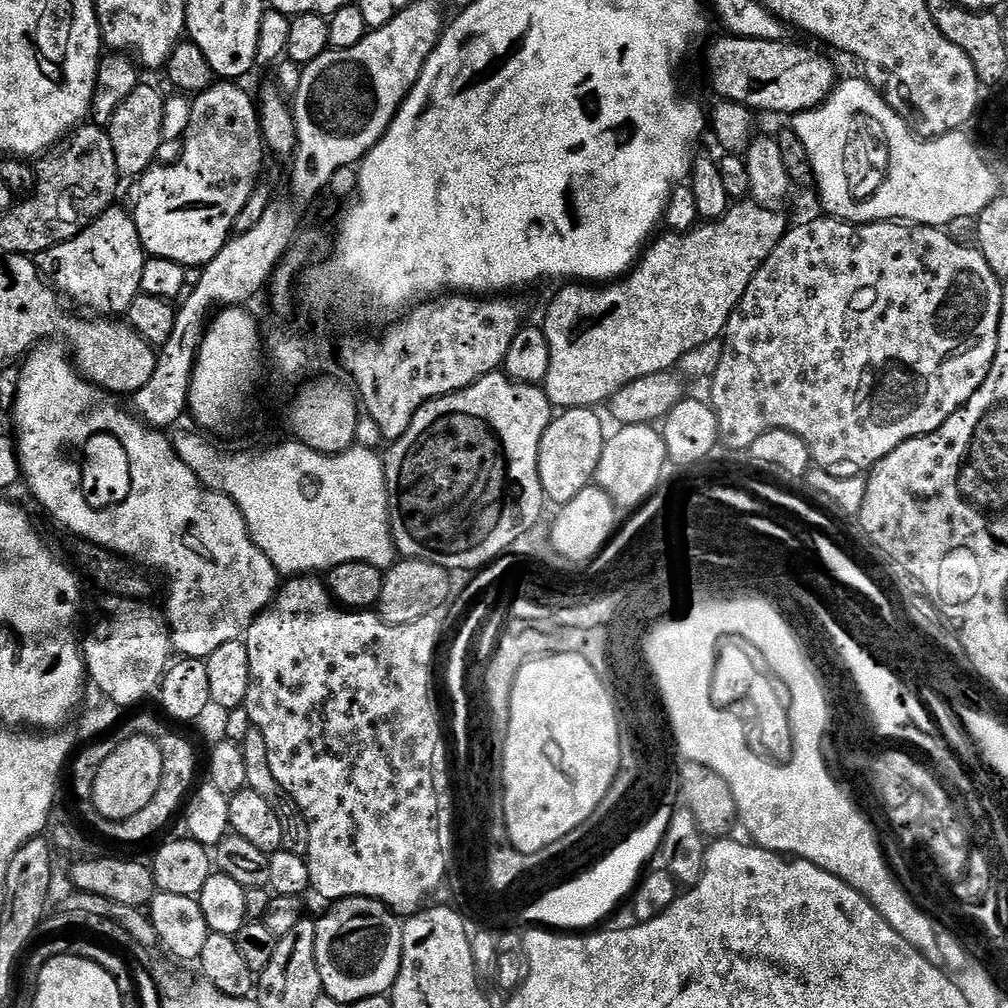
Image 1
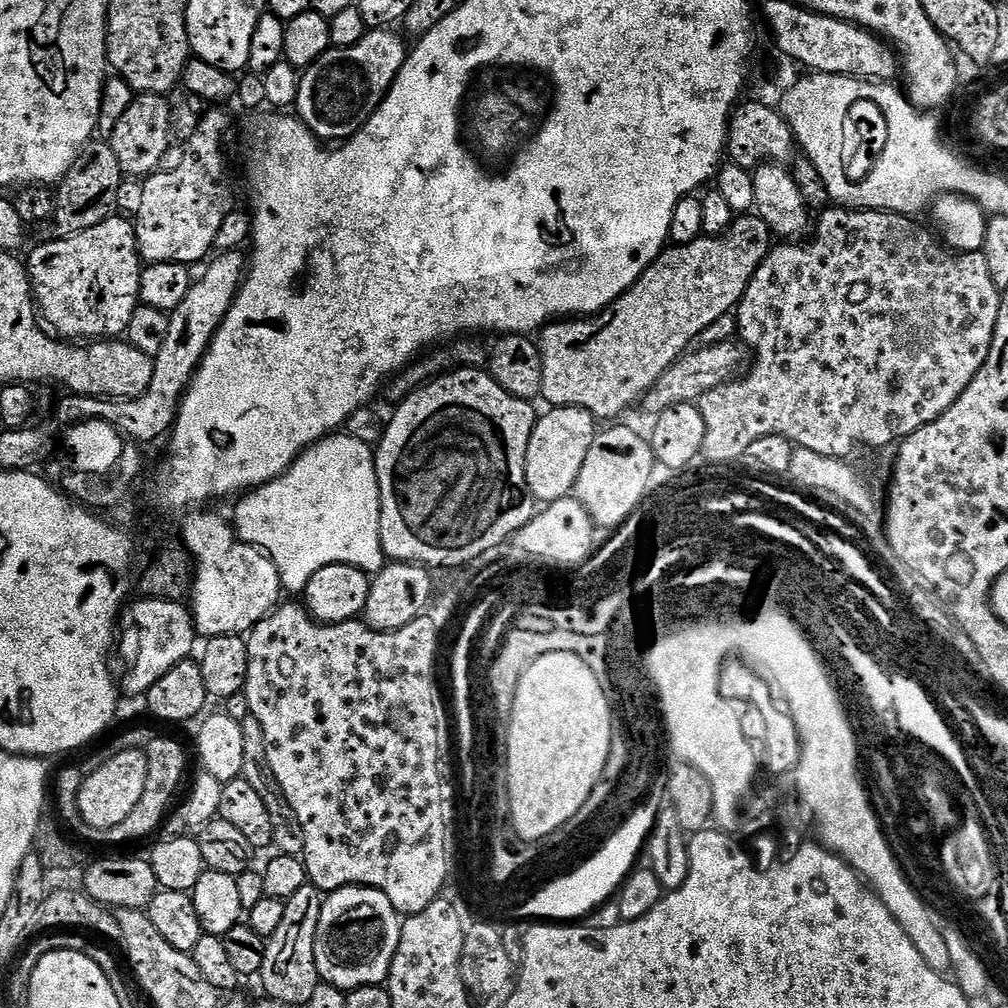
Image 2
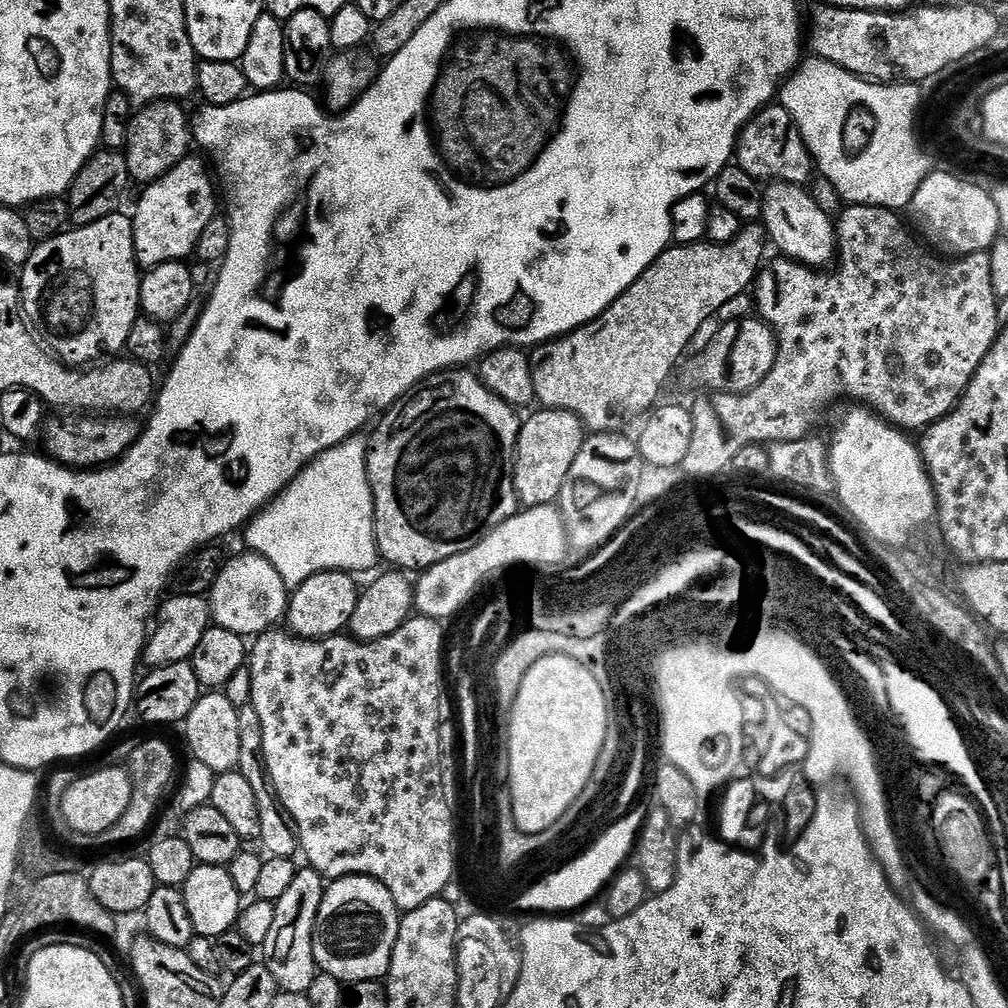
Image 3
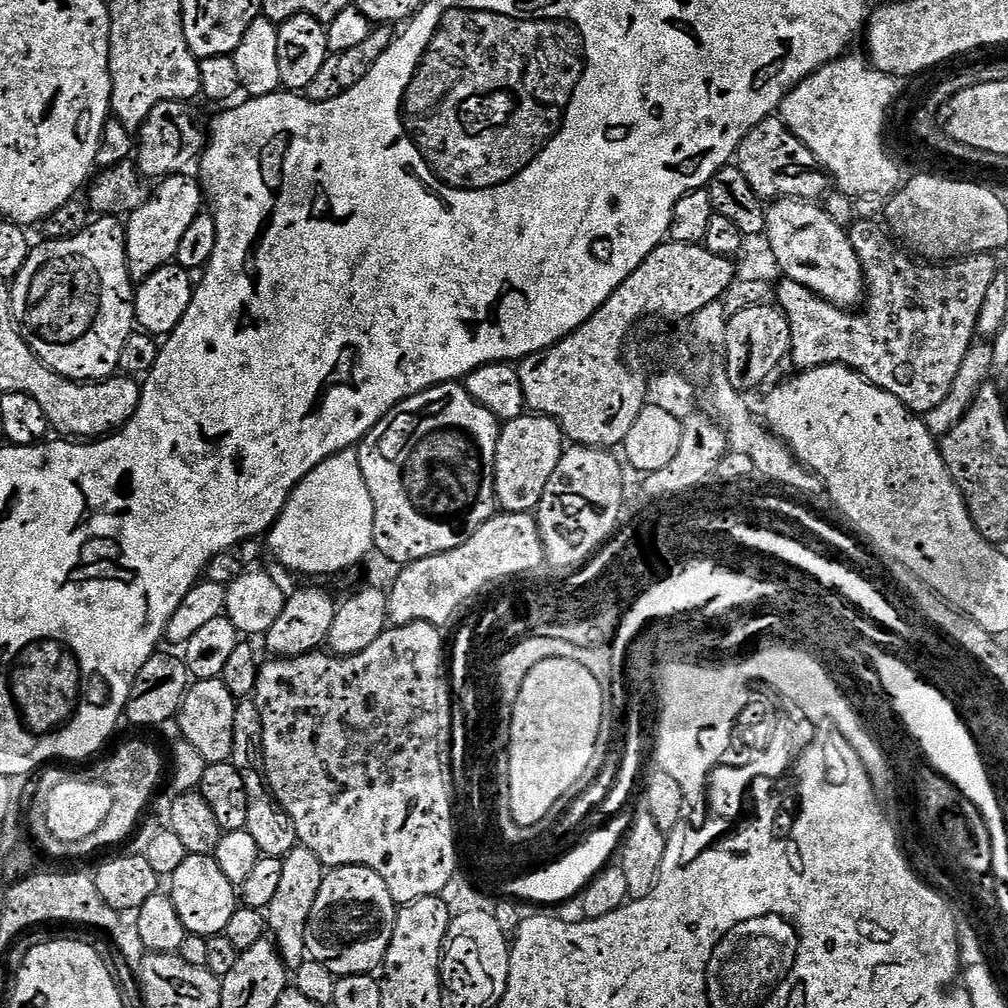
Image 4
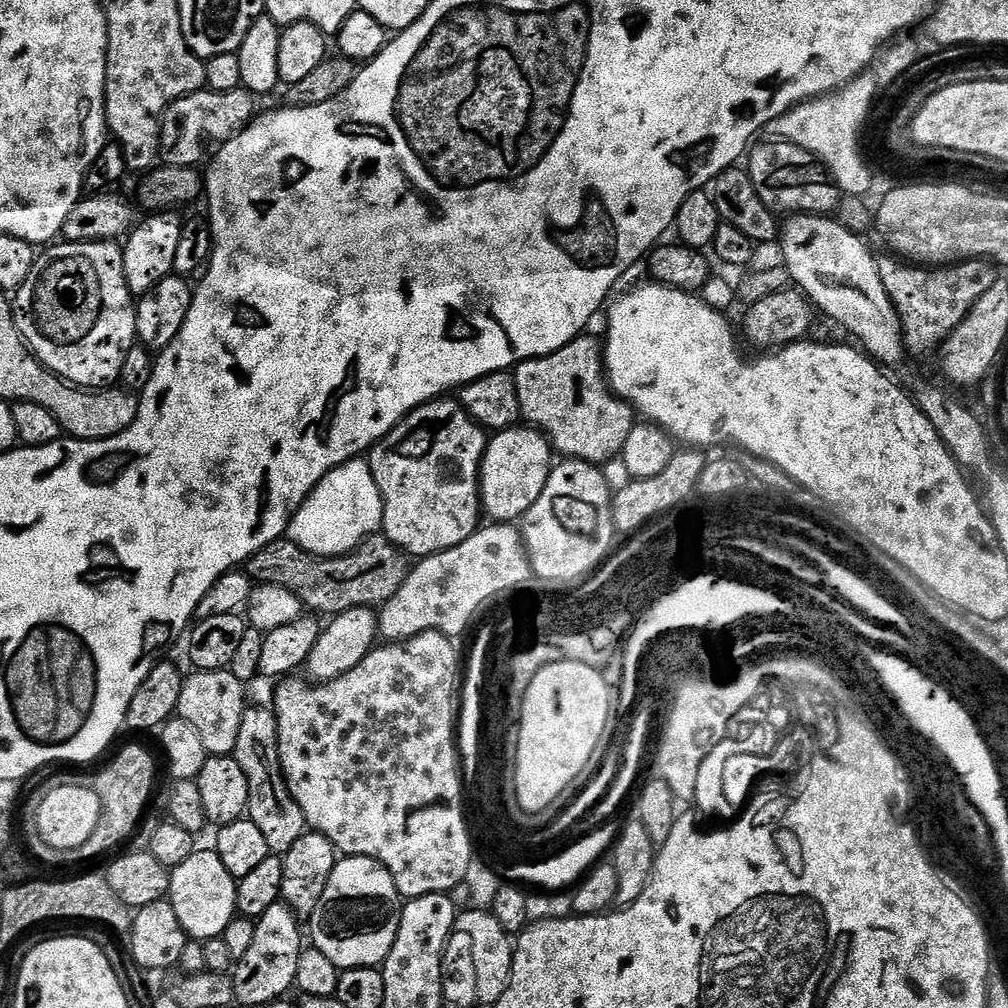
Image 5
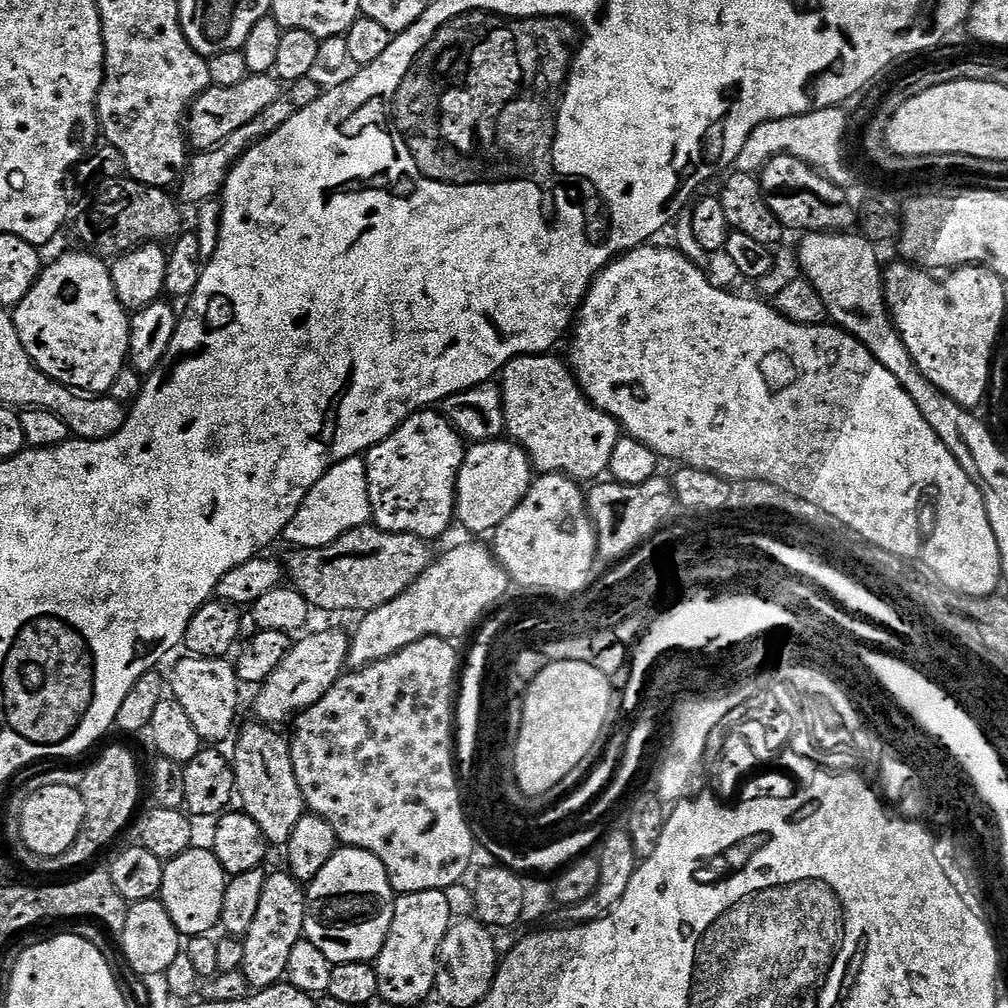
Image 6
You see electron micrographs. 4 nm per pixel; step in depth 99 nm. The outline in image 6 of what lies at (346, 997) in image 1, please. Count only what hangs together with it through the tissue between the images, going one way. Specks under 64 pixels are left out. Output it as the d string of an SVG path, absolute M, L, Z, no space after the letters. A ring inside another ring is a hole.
M340 846L316 875L314 887L316 889L313 892L311 889L310 892L310 912L313 918L308 924L309 940L320 948L320 952L334 965L375 961L385 948L396 918L398 893L388 867L374 853L367 852L364 848ZM335 897L337 906L344 910L352 906L349 898L355 898L354 904L358 908L363 906L363 898L366 898L368 910L372 914L375 913L375 917L366 920L347 920L342 916L336 922L335 910L328 908L328 899L332 900Z

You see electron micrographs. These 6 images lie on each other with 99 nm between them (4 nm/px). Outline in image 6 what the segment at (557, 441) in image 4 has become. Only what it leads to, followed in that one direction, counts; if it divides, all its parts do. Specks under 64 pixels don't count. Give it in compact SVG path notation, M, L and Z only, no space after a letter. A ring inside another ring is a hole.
M508 438L473 443L464 455L456 479L458 524L468 532L492 534L523 501L534 481L534 465L528 452Z

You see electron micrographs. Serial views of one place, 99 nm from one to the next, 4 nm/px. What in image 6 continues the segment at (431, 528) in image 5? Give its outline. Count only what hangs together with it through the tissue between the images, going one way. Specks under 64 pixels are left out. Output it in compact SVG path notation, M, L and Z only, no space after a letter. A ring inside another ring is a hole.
M425 410L423 412L415 412L408 417L403 424L400 425L396 431L385 438L380 444L374 445L368 449L366 453L366 463L368 465L369 481L374 482L374 499L372 501L372 514L374 517L374 524L377 528L383 528L385 532L405 532L406 534L414 534L420 536L422 539L429 542L435 541L435 536L440 536L447 530L451 524L454 524L454 517L456 513L456 479L460 474L460 467L464 462L464 455L466 453L466 444L462 436L453 427L451 420L444 414L436 410Z

